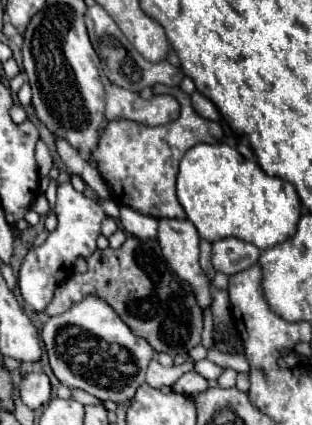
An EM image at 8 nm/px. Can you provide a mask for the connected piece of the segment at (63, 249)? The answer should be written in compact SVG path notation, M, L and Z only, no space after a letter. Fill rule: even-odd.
M69 182L59 184L57 190L57 202L55 202L55 214L57 214L57 228L47 236L47 240L31 248L19 268L19 290L27 304L33 306L35 312L43 312L43 308L51 302L51 296L55 292L55 286L61 284L73 268L73 262L83 256L91 256L97 250L95 240L101 234L101 222L107 218L119 216L119 206L113 200L89 200L81 192L77 192Z

